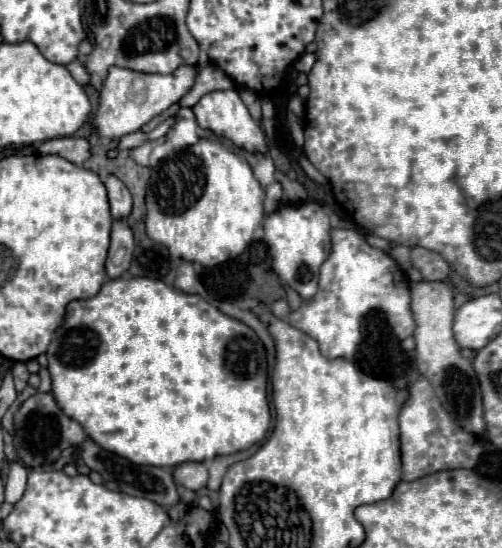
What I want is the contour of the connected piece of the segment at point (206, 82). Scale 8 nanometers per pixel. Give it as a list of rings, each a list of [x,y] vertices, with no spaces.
[[[206,65],[198,77],[196,83],[192,87],[190,93],[186,93],[180,99],[180,107],[194,107],[198,103],[200,97],[204,97],[206,93],[218,91],[218,89],[234,89],[234,83],[230,81],[230,77],[226,77],[226,73],[222,73],[222,69],[218,69],[216,65]]]

